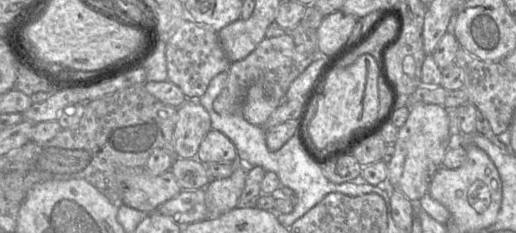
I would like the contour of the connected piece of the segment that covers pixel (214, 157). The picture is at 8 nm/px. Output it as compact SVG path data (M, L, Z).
M211 129L201 141L196 158L207 163L233 162L238 157L233 142L222 132Z

